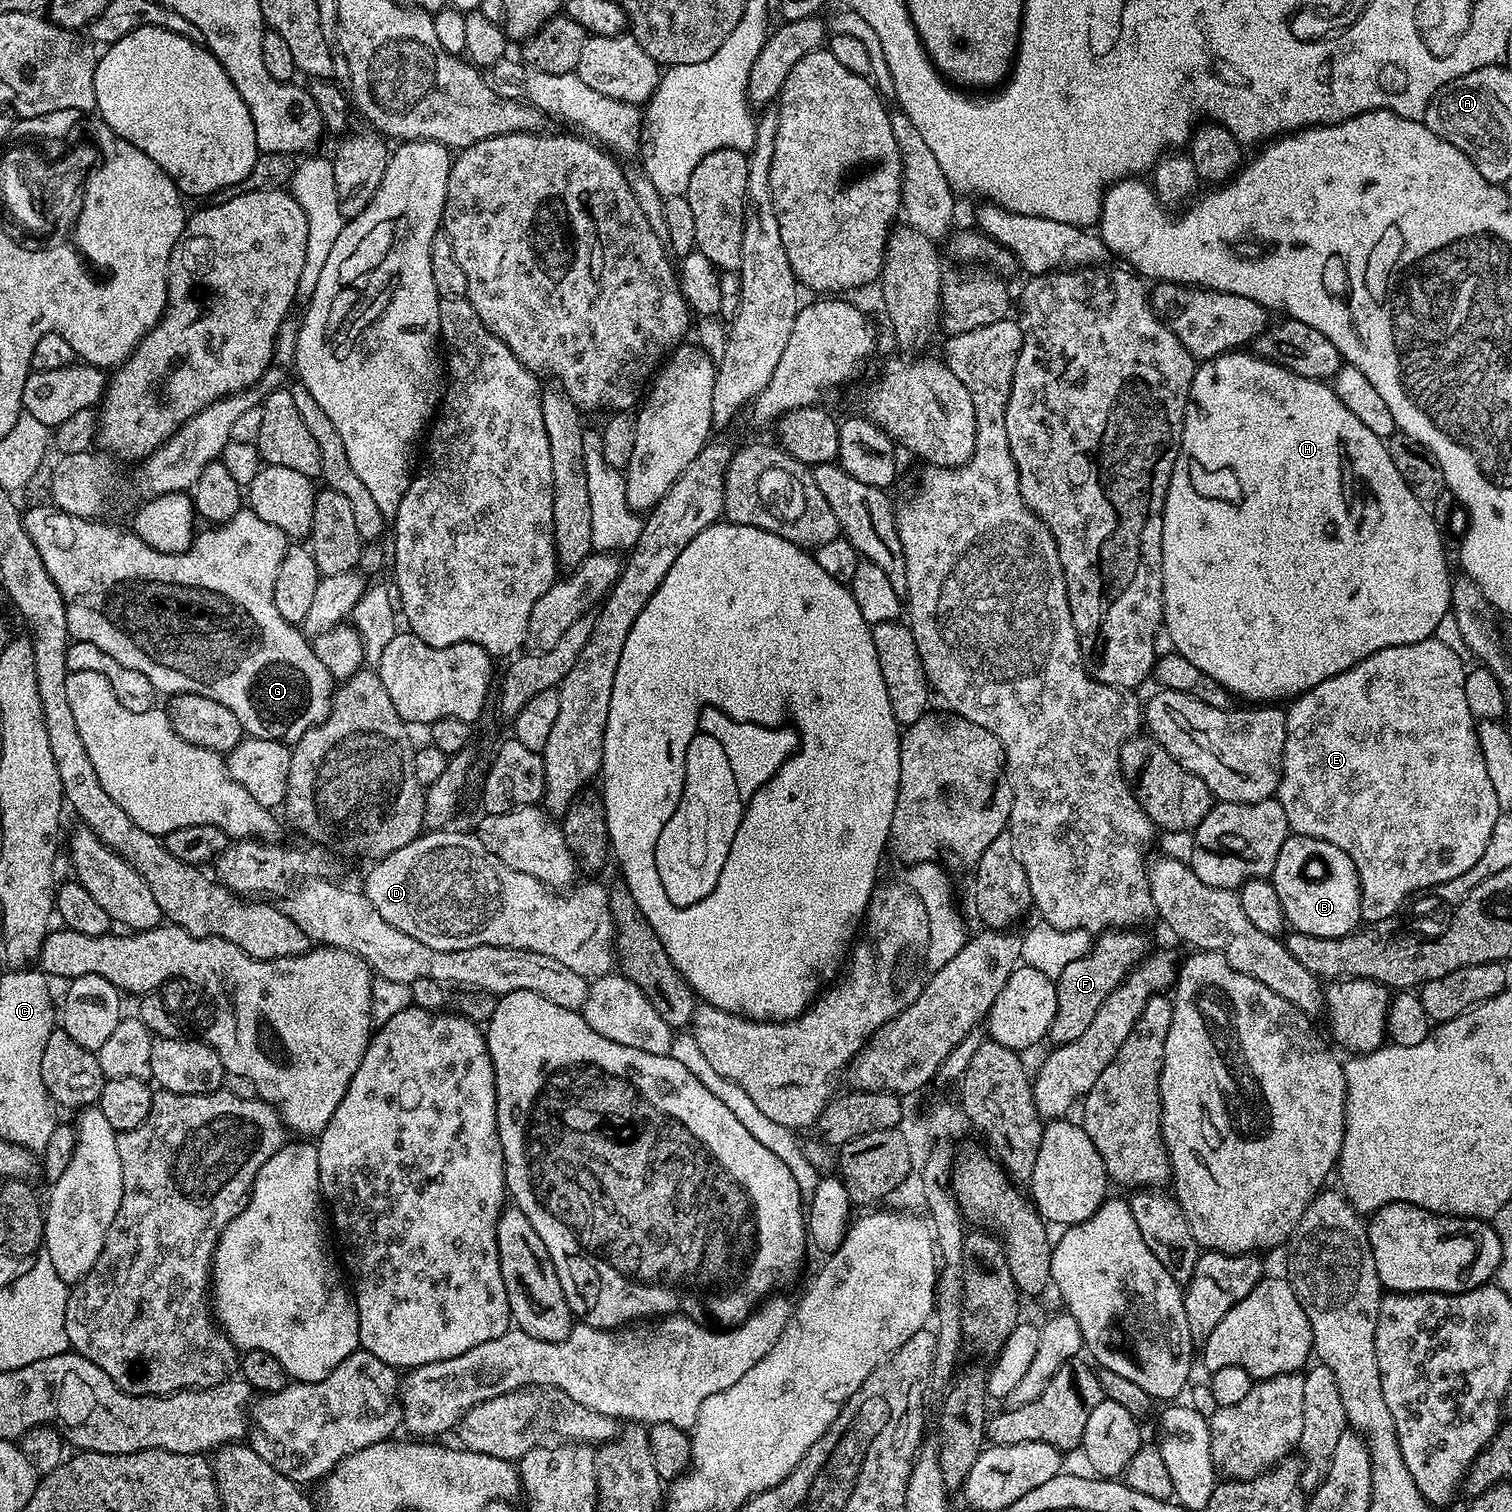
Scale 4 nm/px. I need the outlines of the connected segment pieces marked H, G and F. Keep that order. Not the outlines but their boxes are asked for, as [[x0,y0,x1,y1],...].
[[1162,350,1453,702],[23,504,333,746],[1047,930,1149,1045]]

